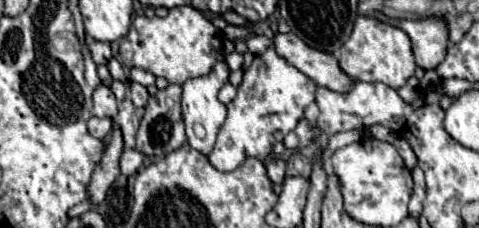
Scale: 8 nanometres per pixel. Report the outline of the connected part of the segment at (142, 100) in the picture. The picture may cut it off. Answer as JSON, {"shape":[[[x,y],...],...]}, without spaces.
{"shape":[[[131,82],[129,92],[131,92],[131,100],[133,100],[133,104],[135,104],[137,108],[147,104],[147,100],[149,100],[149,92],[147,92],[145,86],[141,86],[139,82]]]}

